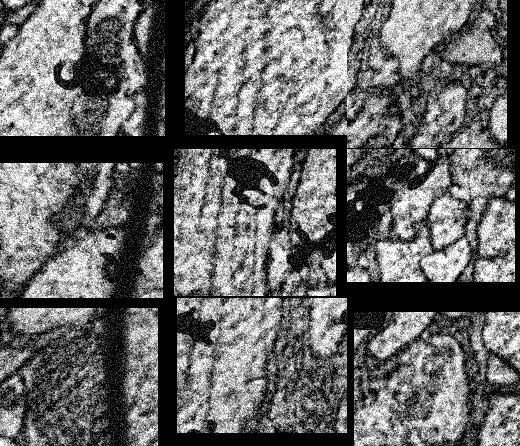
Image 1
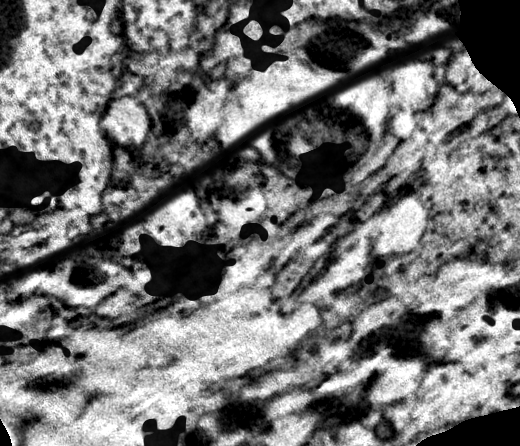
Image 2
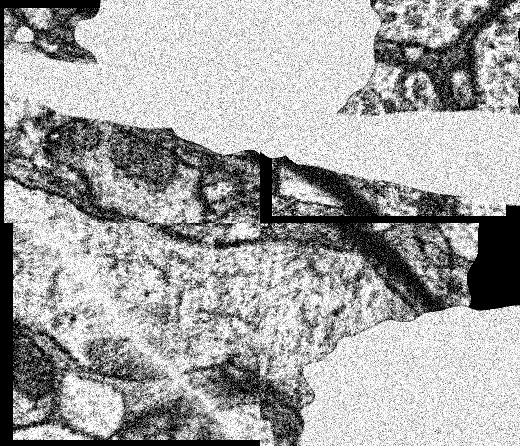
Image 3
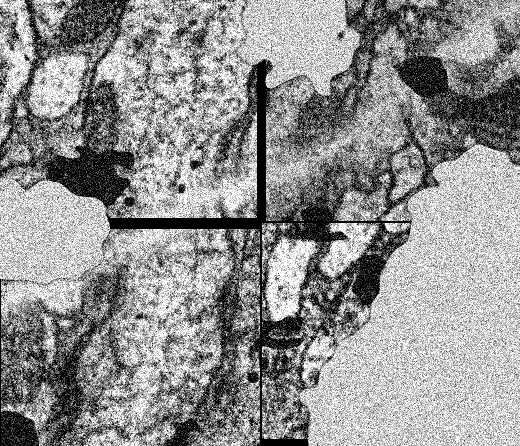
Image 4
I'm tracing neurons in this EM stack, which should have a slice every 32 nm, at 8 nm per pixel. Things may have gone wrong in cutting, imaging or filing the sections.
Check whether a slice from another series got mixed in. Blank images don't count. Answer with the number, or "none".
2

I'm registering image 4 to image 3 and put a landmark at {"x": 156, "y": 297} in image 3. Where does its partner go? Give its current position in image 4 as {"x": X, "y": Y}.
{"x": 158, "y": 147}

